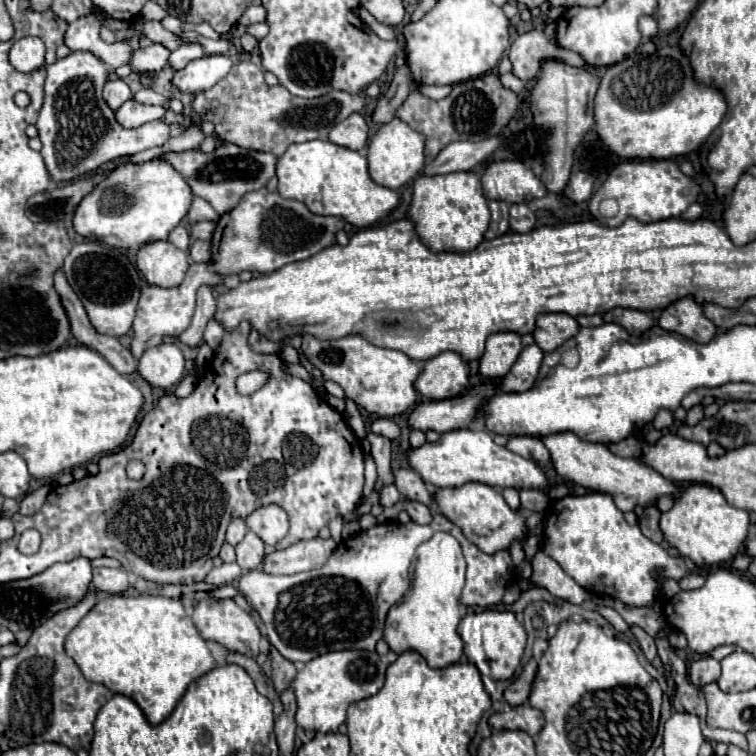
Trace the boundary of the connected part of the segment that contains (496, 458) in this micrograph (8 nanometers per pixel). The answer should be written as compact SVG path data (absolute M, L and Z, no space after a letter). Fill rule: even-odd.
M451 430L441 434L441 438L433 444L425 444L417 450L409 450L409 464L421 478L433 488L455 488L467 482L481 482L493 488L535 488L545 490L549 486L549 476L539 462L527 460L519 454L509 452L505 446L493 442L489 432L475 430Z

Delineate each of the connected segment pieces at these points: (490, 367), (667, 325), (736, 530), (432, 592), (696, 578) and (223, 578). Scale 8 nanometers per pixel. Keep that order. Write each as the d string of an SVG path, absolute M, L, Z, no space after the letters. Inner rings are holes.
M497 332L487 338L487 348L479 364L479 372L485 380L501 380L517 356L521 354L521 336L513 332Z
M681 298L667 306L657 324L667 332L681 334L697 344L707 344L717 334L713 322L703 316L703 306L693 302L693 298Z
M691 484L685 488L683 496L673 504L673 508L661 514L661 530L669 546L679 550L683 556L691 558L695 564L709 568L721 562L729 562L747 538L749 514L747 510L727 504L725 496L705 484Z
M437 532L429 542L423 542L417 548L413 588L387 614L385 642L389 644L389 648L395 654L415 650L433 668L457 664L463 656L463 640L457 634L457 624L466 615L466 607L459 602L463 584L465 558L461 554L461 546L451 534Z
M689 572L689 574L685 574L685 578L679 580L681 590L695 590L695 588L701 588L703 584L705 584L705 576L697 574L697 572Z
M231 562L231 564L223 564L219 568L213 568L205 576L205 582L215 584L215 586L225 586L225 584L231 584L231 582L239 580L241 576L243 576L243 570L235 562Z

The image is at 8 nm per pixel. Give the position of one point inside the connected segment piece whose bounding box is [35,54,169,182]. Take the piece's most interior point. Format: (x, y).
(79, 132)

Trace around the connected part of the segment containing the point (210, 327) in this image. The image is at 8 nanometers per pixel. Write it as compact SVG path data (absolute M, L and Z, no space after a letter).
M213 318L213 320L209 320L209 324L207 324L207 328L205 328L203 338L205 338L205 342L207 342L207 344L209 344L213 350L215 350L215 348L221 344L223 334L225 334L223 324L221 324L221 322L217 322L217 320Z

